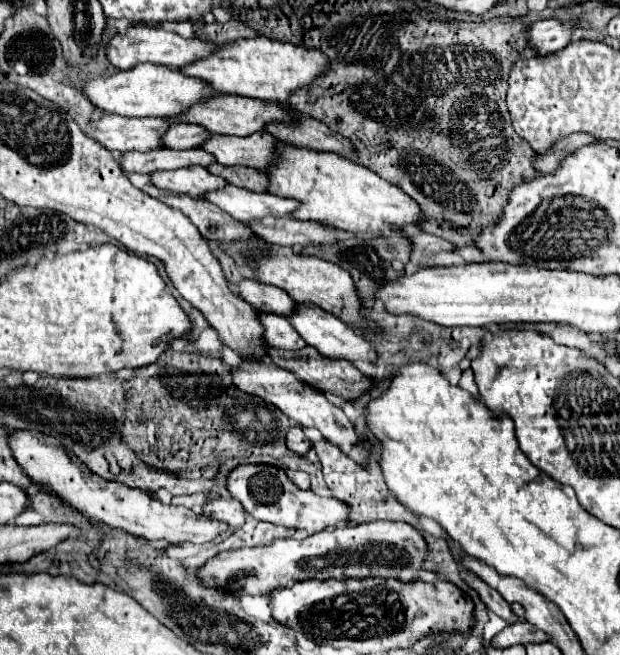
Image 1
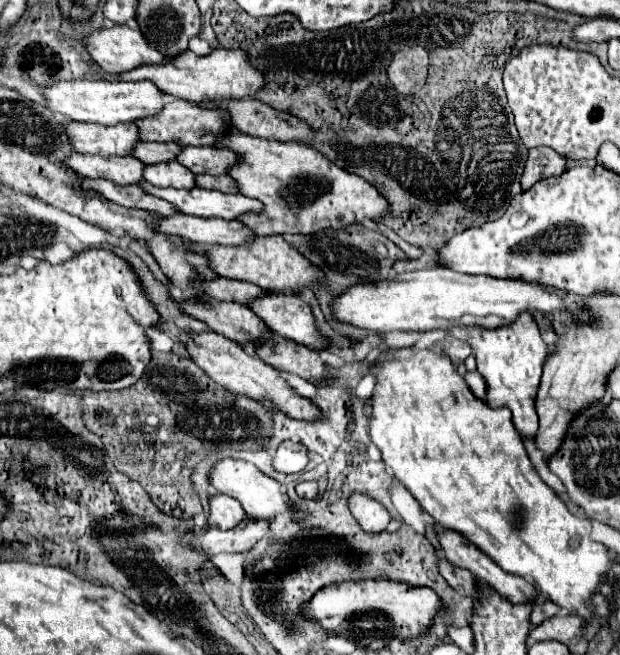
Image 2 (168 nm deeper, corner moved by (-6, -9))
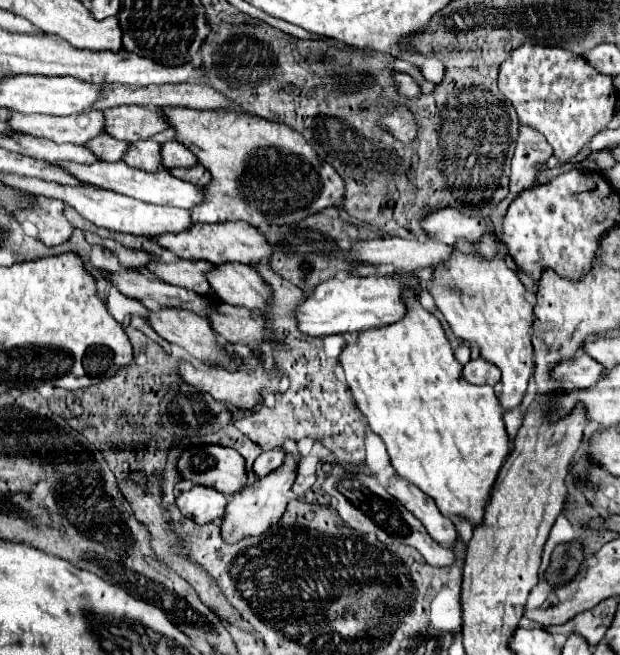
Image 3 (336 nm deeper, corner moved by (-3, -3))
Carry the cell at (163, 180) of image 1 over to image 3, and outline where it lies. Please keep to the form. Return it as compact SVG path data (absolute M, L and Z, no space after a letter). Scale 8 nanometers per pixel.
M152 140L134 142L130 146L130 150L124 154L122 160L128 166L138 168L138 170L148 170L148 172L166 170L164 164L160 162L160 144L158 142L152 142Z

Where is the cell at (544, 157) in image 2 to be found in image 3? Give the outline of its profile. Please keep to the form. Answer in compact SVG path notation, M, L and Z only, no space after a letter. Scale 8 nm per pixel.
M520 126L518 146L512 158L512 176L510 176L510 192L520 194L526 188L532 188L538 180L540 166L552 156L552 148L540 132L534 132L528 126Z

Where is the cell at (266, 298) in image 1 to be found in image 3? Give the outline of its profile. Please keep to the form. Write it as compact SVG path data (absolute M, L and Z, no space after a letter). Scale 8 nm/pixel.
M178 260L178 262L150 262L148 270L158 274L164 282L182 286L186 290L198 292L198 294L214 294L210 282L208 282L208 270L214 270L214 264L208 264L204 260Z

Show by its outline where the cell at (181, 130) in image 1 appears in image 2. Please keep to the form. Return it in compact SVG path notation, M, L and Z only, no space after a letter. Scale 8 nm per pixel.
M139 142L135 144L131 156L141 160L143 164L155 164L163 160L173 160L179 154L179 144L155 144L155 142Z

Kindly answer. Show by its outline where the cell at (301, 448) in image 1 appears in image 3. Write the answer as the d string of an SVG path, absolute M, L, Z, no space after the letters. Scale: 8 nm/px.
M272 448L268 452L262 452L256 458L256 462L254 462L252 468L254 468L254 472L258 476L268 476L272 470L278 470L278 466L282 466L284 458L286 458L286 452L282 448Z

